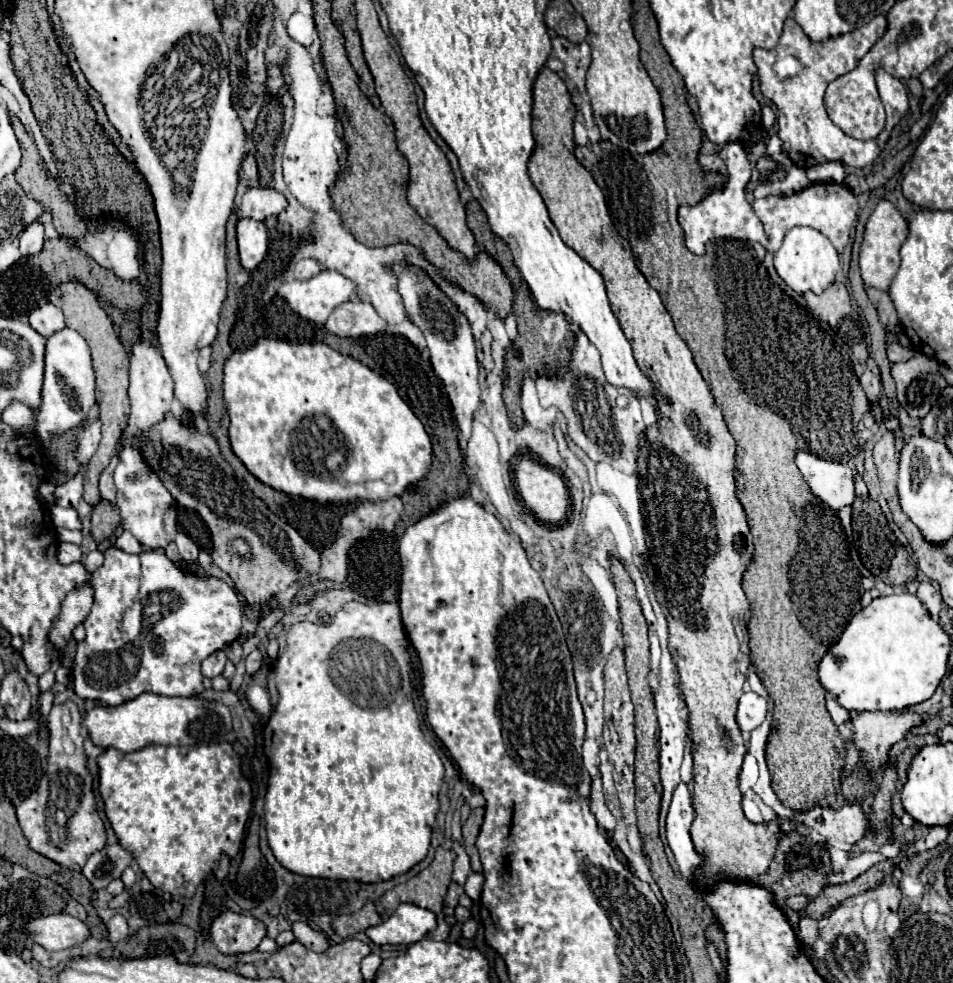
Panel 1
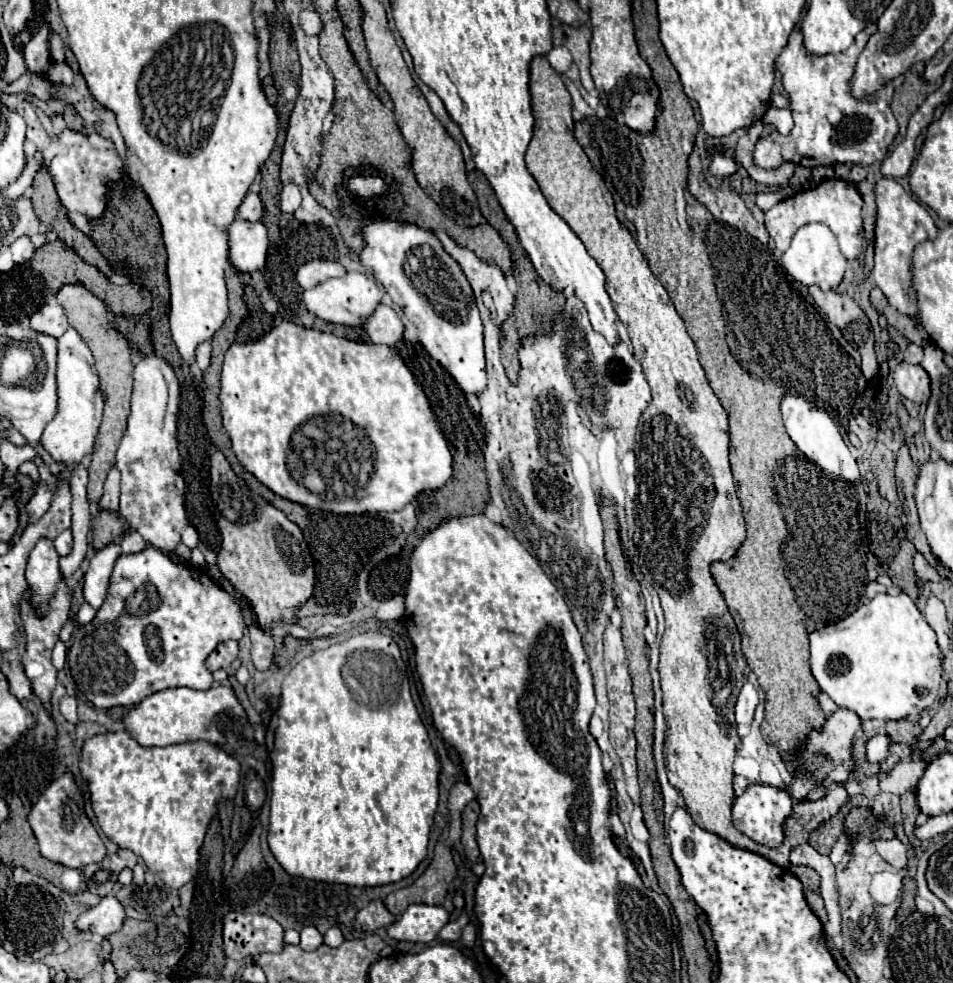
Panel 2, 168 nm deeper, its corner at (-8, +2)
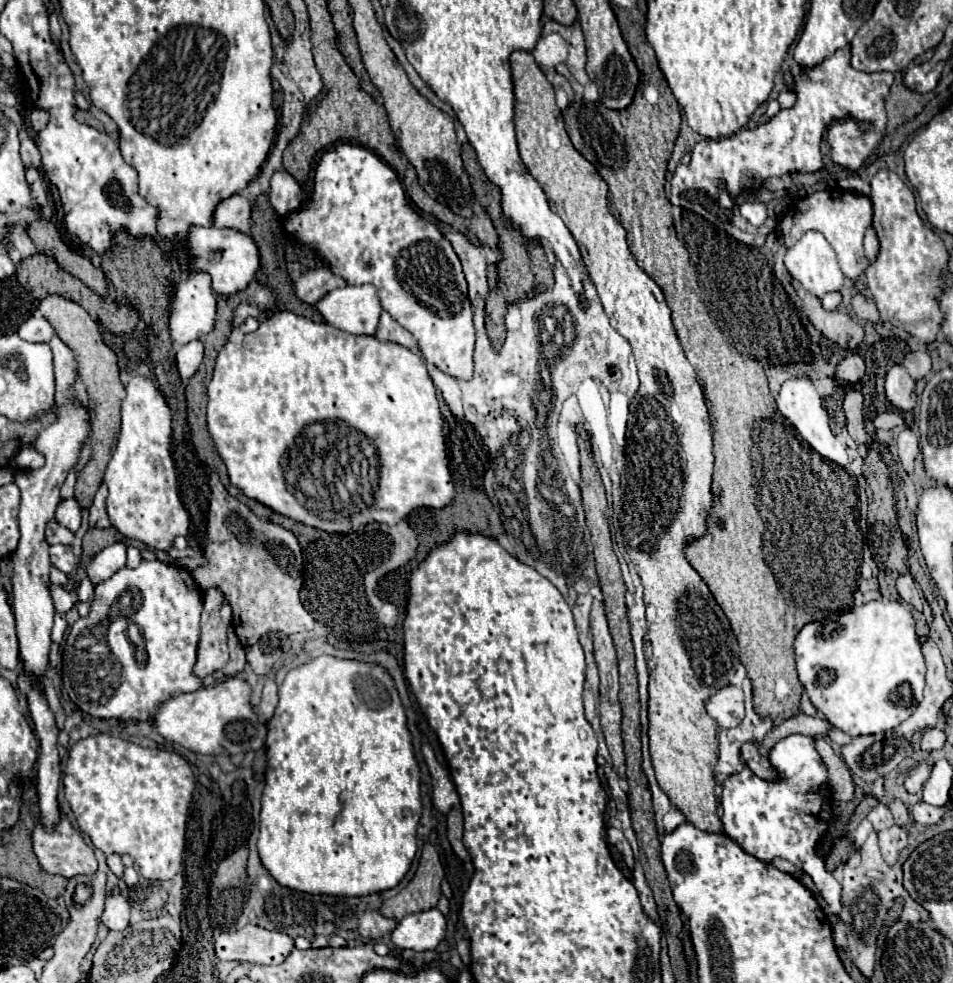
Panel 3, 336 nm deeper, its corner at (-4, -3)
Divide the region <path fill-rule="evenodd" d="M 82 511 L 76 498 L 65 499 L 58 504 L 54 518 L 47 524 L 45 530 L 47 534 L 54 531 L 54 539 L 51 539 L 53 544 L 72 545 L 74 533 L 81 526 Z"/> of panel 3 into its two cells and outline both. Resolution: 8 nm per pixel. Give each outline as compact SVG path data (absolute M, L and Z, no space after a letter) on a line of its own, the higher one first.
M76 498L65 499L58 504L53 519L66 530L76 532L81 526L82 511Z
M51 519L47 524L47 529L45 532L50 534L51 531L54 531L54 539L51 539L53 544L62 544L71 546L74 541L74 533L72 531L66 530L62 525L56 522L56 519Z

